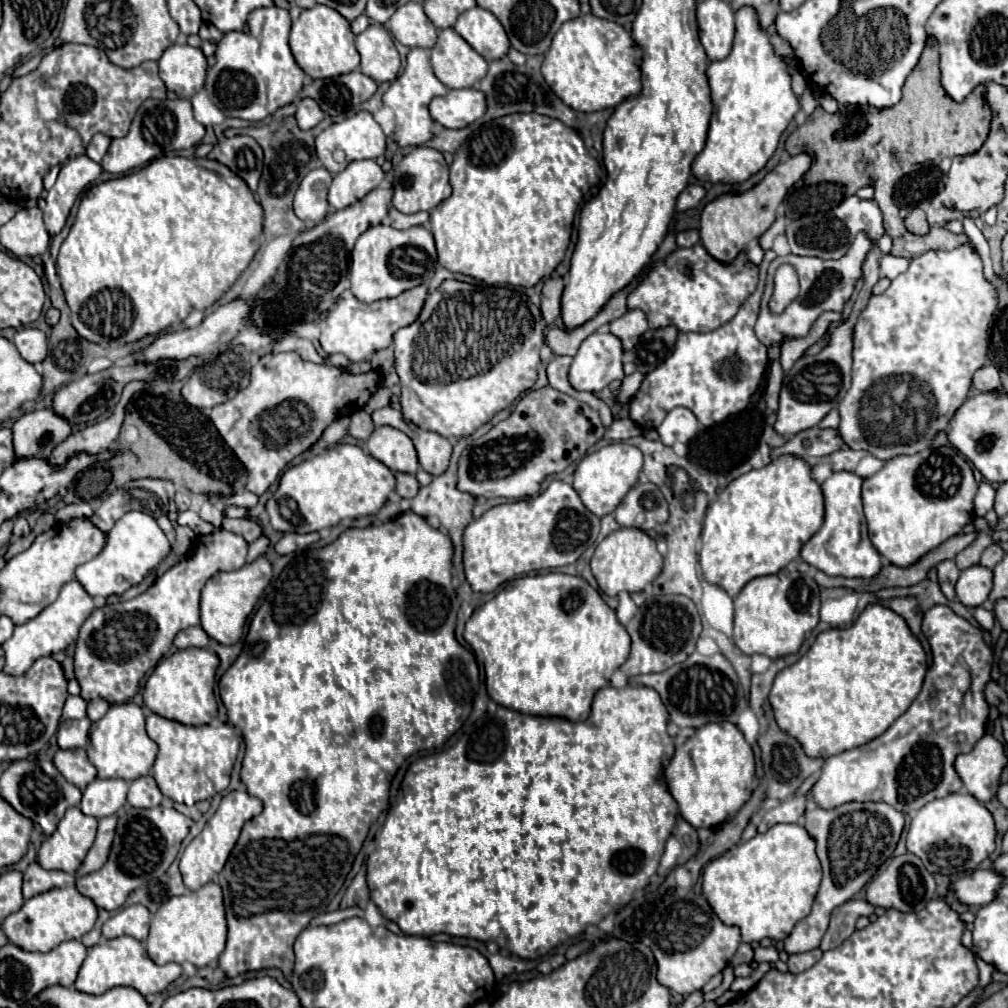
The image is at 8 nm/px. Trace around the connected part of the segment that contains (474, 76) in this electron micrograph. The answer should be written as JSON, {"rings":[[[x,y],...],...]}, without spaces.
{"rings":[[[441,29],[437,45],[431,49],[431,65],[435,77],[449,89],[469,89],[475,87],[487,73],[487,61],[473,51],[473,47],[457,35],[453,29]]]}

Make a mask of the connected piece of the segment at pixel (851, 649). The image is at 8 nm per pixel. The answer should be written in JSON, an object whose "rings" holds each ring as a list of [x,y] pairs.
{"rings":[[[867,605],[847,629],[827,629],[817,635],[813,647],[789,669],[783,669],[773,683],[769,703],[781,731],[799,741],[809,757],[827,759],[847,749],[869,743],[887,731],[919,695],[927,671],[927,655],[909,631],[903,617],[883,605]]]}

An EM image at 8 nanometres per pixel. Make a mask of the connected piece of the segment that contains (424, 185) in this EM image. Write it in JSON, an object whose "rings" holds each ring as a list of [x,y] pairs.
{"rings":[[[417,147],[409,155],[401,159],[401,163],[395,169],[395,195],[393,195],[393,207],[401,213],[419,213],[419,211],[431,211],[441,201],[445,201],[451,195],[449,185],[449,165],[445,163],[443,155],[431,147]]]}

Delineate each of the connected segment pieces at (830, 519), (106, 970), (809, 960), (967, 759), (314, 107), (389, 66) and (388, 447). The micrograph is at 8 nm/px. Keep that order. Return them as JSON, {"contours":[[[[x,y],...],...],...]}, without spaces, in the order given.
{"contours":[[[[833,473],[821,485],[825,497],[825,521],[821,529],[803,545],[801,559],[827,575],[871,579],[881,569],[881,555],[875,551],[871,541],[863,539],[861,535],[861,523],[863,523],[861,483],[863,479],[857,477],[855,473]]],[[[115,937],[115,939],[103,939],[99,945],[91,947],[87,951],[87,959],[83,961],[81,973],[75,981],[75,989],[89,993],[89,995],[103,995],[105,991],[127,985],[137,989],[141,995],[151,995],[151,993],[161,993],[165,991],[179,975],[183,973],[181,965],[169,963],[169,965],[155,965],[149,955],[145,953],[145,947],[141,941],[133,937]]],[[[813,949],[809,953],[799,953],[799,955],[789,955],[789,973],[803,973],[807,969],[811,969],[819,959],[821,959],[823,951],[821,949]]],[[[985,735],[971,753],[959,755],[955,759],[955,771],[963,781],[965,789],[981,803],[987,803],[997,793],[999,777],[1003,767],[1007,765],[1007,757],[1003,745]]],[[[305,97],[305,99],[301,101],[301,107],[299,107],[297,113],[295,113],[295,119],[297,119],[297,125],[299,125],[301,129],[309,131],[309,129],[313,129],[317,123],[321,123],[321,121],[325,119],[325,113],[321,111],[321,107],[317,105],[315,99]]],[[[369,25],[357,35],[357,51],[361,55],[361,71],[377,83],[395,81],[401,59],[391,35],[381,25]]],[[[375,427],[367,439],[367,449],[377,461],[395,473],[415,473],[419,469],[417,451],[411,439],[395,427]]]]}

